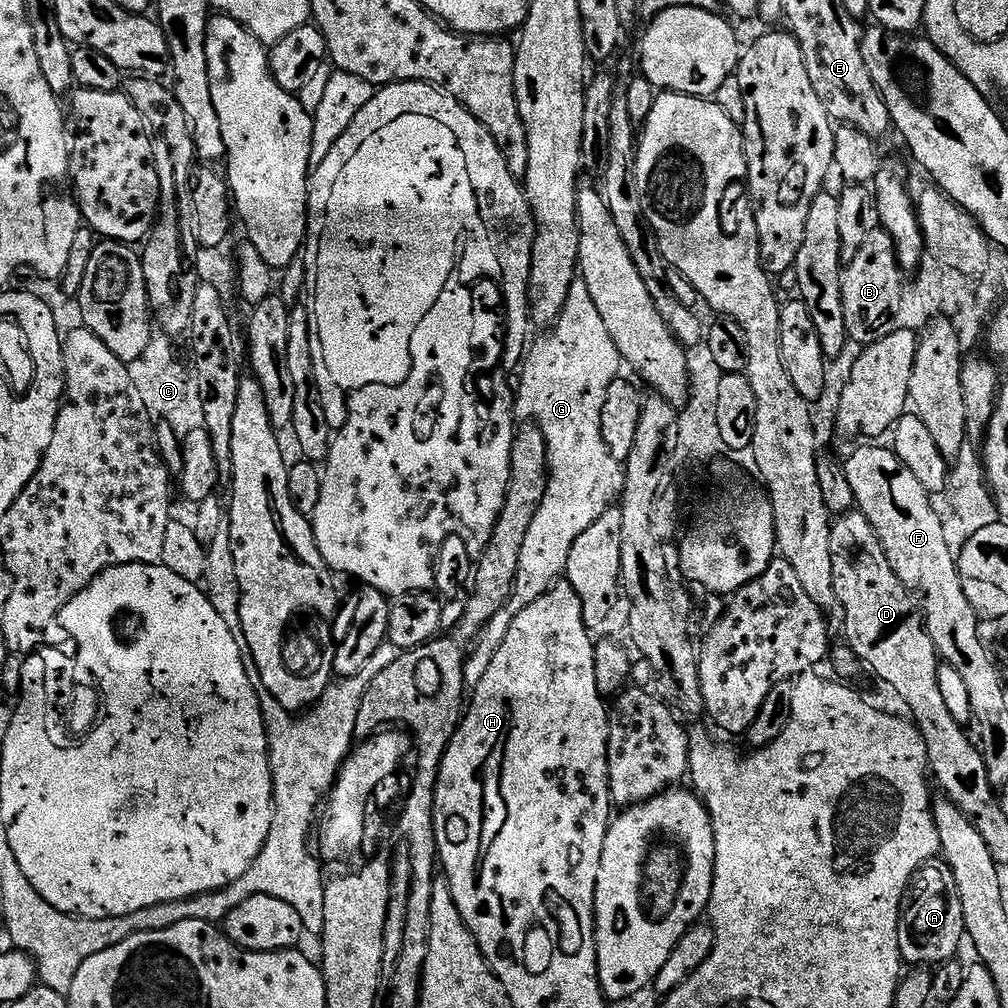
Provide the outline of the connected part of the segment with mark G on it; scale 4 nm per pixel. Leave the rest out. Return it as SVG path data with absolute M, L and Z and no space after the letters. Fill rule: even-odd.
M577 278L570 286L562 314L551 331L541 336L544 337L536 345L531 345L526 363L519 373L520 389L517 387L514 392L514 412L521 421L531 422L540 428L546 438L548 489L538 514L534 514L534 523L530 530L526 530L526 542L522 542L522 558L518 558L518 574L512 596L504 603L502 610L490 618L475 641L476 649L473 652L471 649L465 659L464 682L468 686L482 682L482 677L486 675L494 654L498 654L498 646L502 646L514 618L522 614L530 602L542 598L542 594L546 594L565 575L570 546L578 542L578 534L582 534L582 530L590 530L590 526L594 526L594 522L598 522L598 518L602 518L602 514L606 514L606 510L619 501L624 490L621 461L612 457L602 438L602 406L606 402L606 390L610 390L610 382L621 375L622 361L618 346L614 346L614 338L610 338L610 330L606 330L606 322L602 322L602 314L598 314L598 306L594 306L594 298L590 298L590 290L583 278Z

